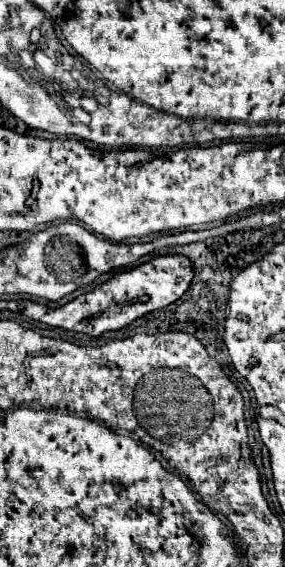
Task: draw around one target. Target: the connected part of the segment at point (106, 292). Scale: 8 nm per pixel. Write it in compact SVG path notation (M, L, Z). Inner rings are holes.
M157 256L141 266L135 266L131 270L119 272L105 284L97 286L93 292L87 292L75 300L71 300L65 306L49 308L43 304L29 302L29 316L37 318L39 322L47 326L59 326L73 332L83 332L89 336L99 336L109 330L121 330L123 326L131 324L133 320L169 306L177 298L183 296L183 292L189 288L193 278L193 266L183 256Z

